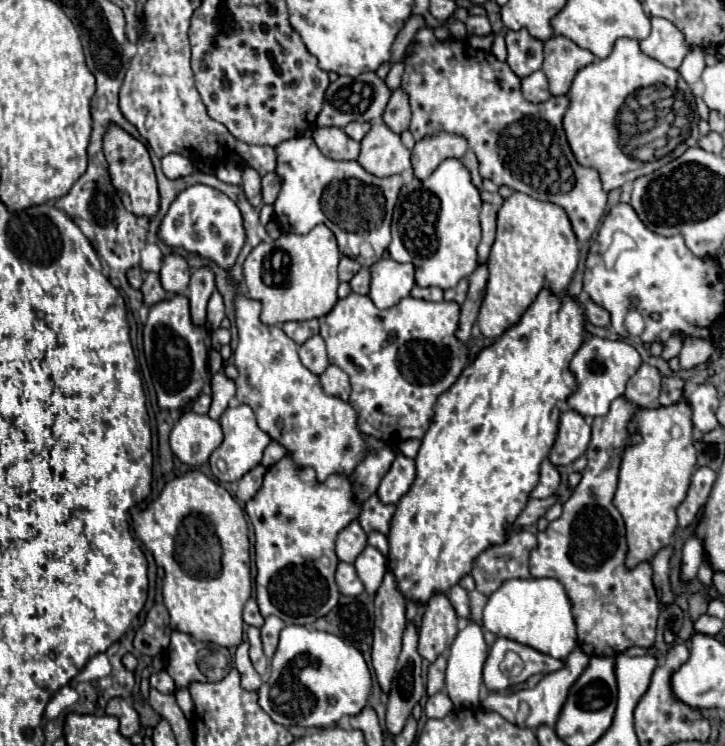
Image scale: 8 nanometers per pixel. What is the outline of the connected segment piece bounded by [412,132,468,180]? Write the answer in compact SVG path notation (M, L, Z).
M440 132L438 136L430 136L416 142L416 146L412 148L414 176L424 180L434 172L434 168L438 168L442 160L446 158L460 160L466 150L468 150L468 142L462 136L448 134L448 132Z

